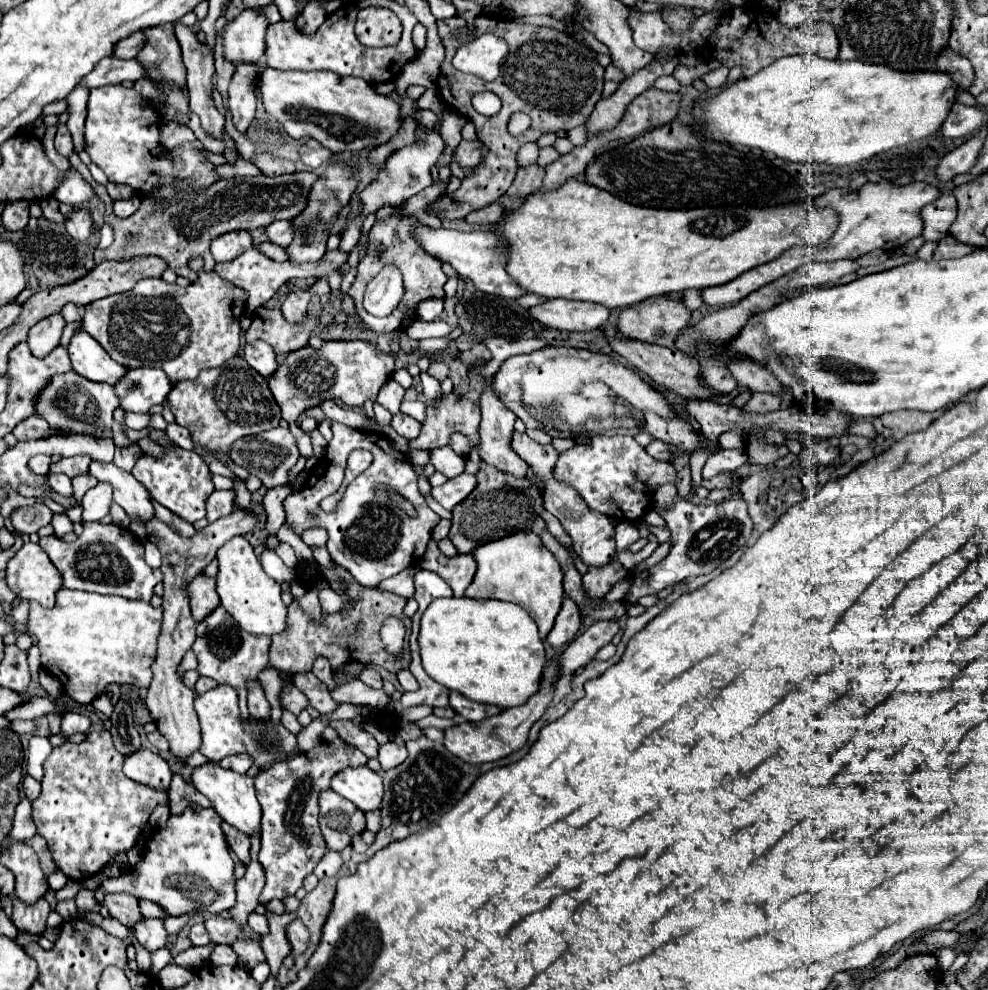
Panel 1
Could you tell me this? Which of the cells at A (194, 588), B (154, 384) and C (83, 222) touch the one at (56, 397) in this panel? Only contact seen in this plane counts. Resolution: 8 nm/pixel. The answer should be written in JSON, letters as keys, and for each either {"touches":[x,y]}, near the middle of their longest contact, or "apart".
{"A":"apart","B":{"touches":[117,396]},"C":"apart"}

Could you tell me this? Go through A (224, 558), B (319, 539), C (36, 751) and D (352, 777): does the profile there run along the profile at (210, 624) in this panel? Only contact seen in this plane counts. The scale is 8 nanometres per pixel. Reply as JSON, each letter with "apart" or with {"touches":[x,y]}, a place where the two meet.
{"A":{"touches":[240,626]},"B":"apart","C":"apart","D":"apart"}

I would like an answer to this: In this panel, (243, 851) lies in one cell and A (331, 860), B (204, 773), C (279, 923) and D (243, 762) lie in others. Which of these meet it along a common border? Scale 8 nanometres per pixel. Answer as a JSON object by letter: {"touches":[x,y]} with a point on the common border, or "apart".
{"A":"apart","B":{"touches":[237,829]},"C":"apart","D":"apart"}

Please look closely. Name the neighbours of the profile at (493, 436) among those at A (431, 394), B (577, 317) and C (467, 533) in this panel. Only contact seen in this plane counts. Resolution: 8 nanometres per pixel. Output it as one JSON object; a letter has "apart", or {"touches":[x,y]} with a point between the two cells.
{"A":"apart","B":"apart","C":{"touches":[503,472]}}

